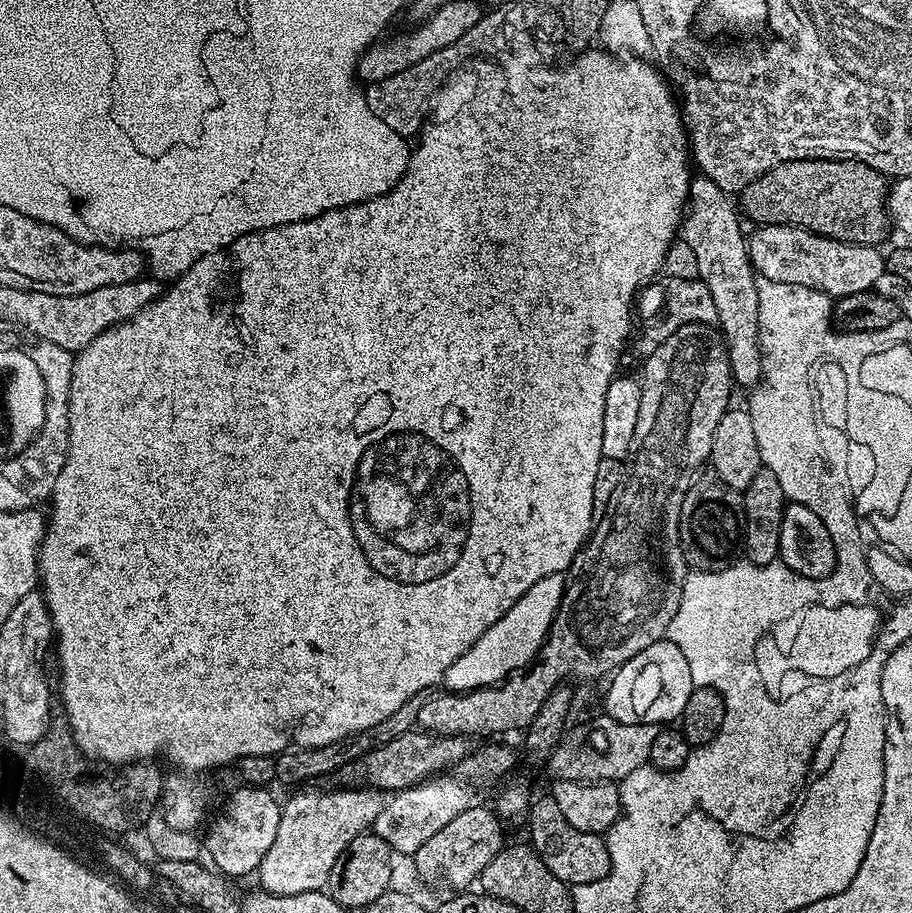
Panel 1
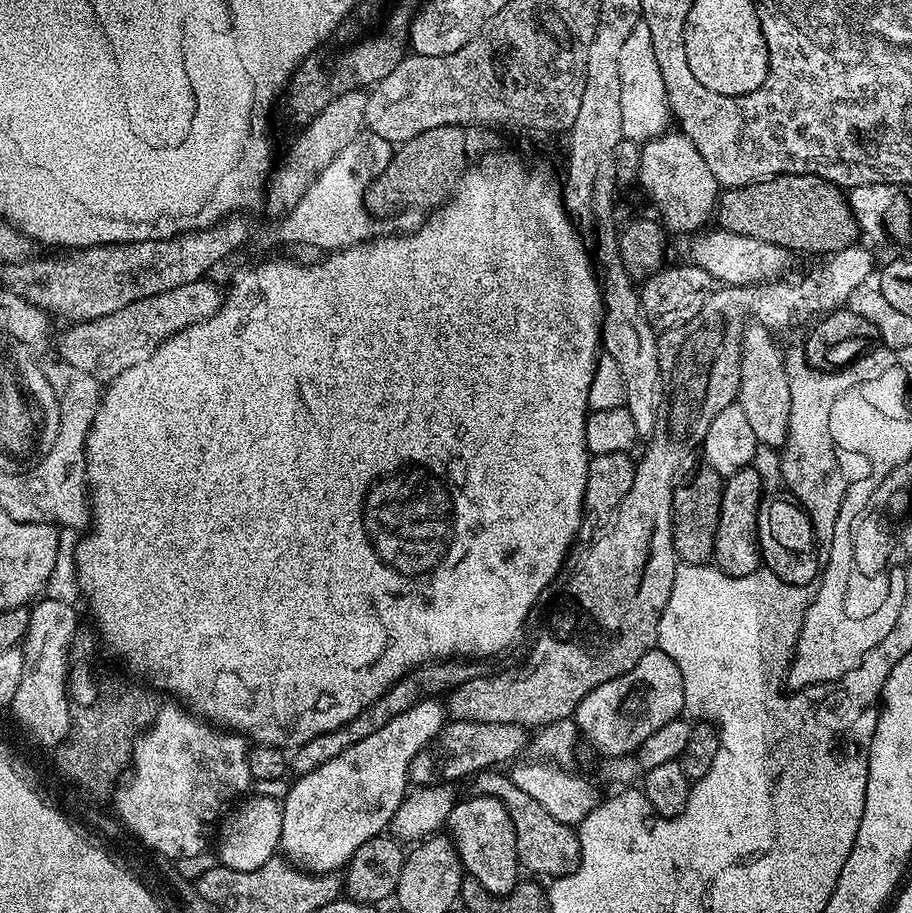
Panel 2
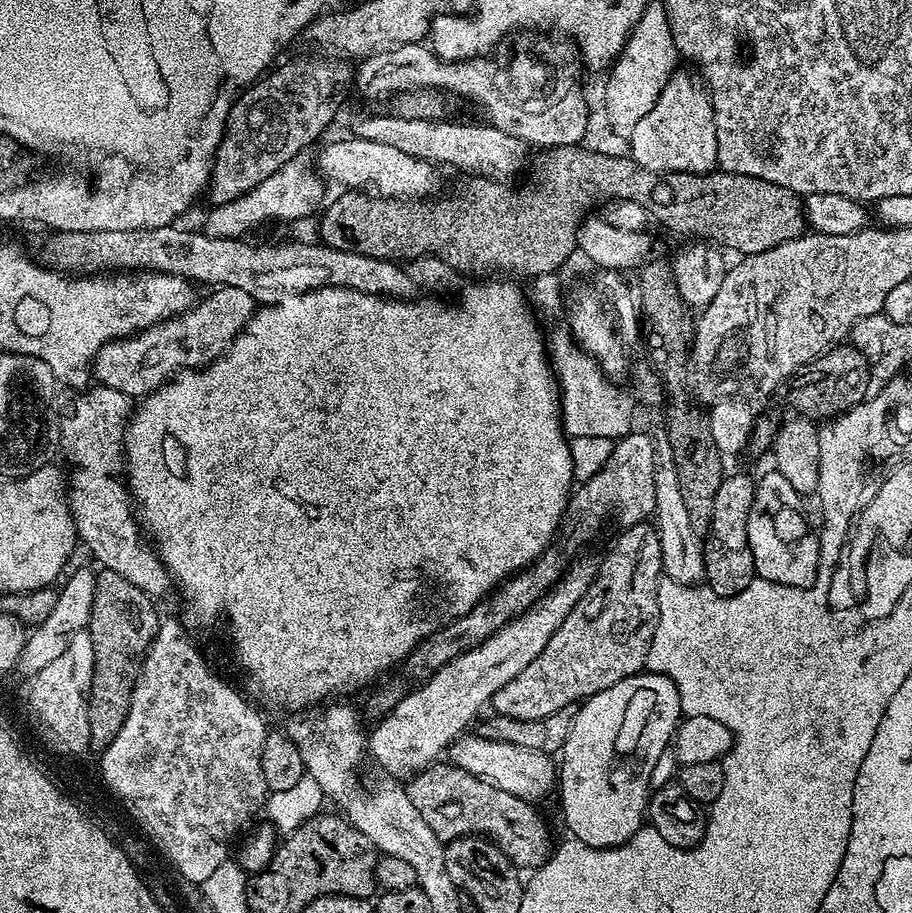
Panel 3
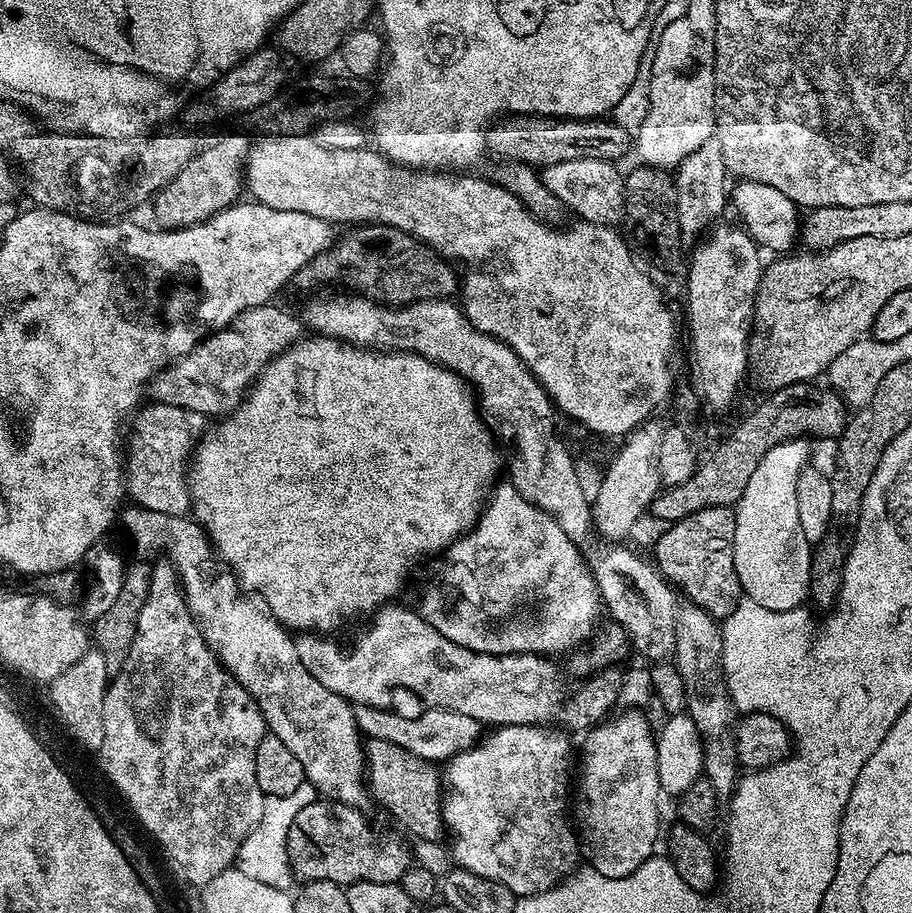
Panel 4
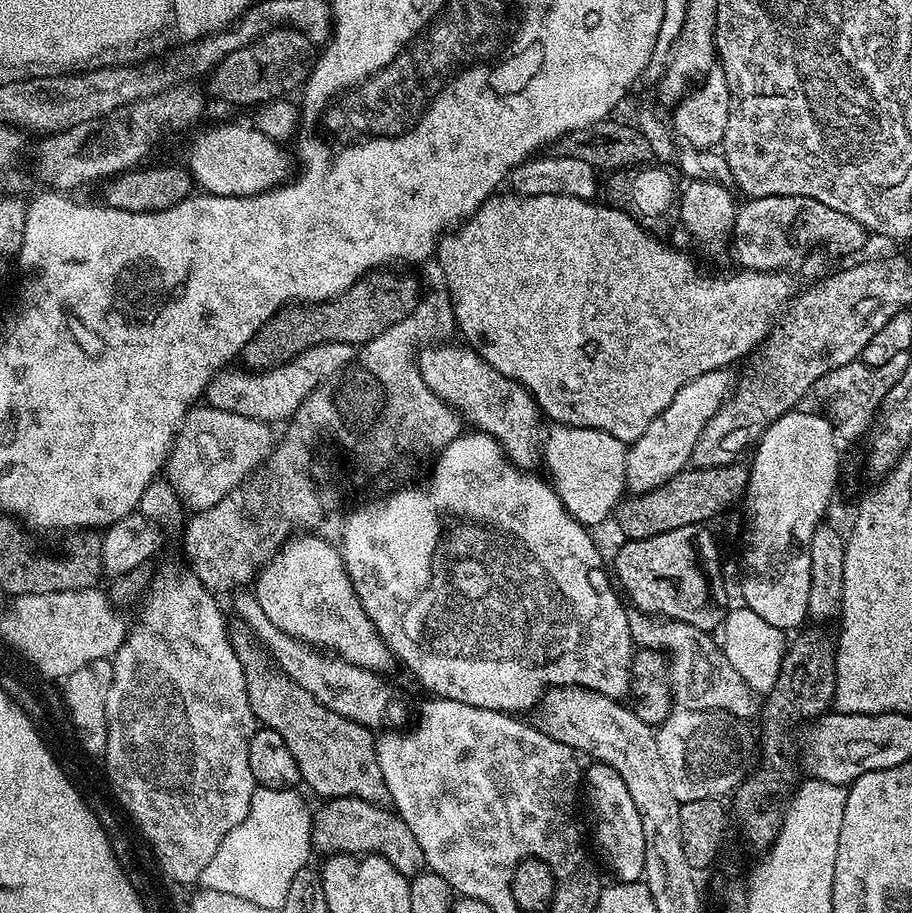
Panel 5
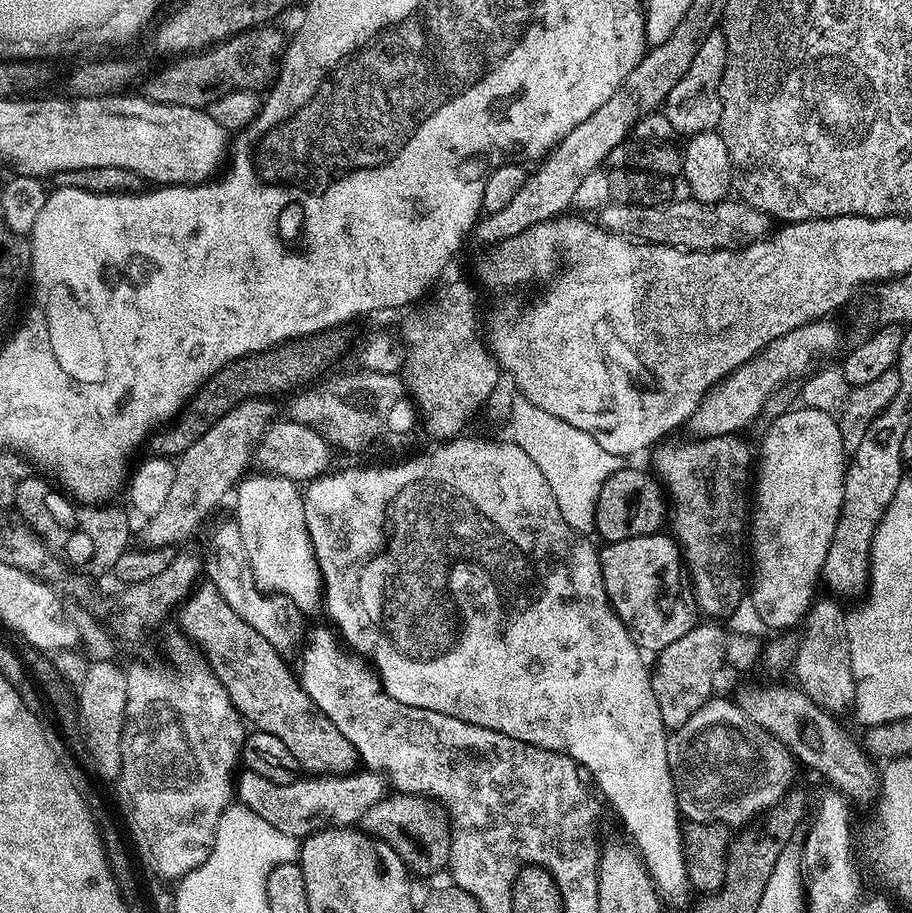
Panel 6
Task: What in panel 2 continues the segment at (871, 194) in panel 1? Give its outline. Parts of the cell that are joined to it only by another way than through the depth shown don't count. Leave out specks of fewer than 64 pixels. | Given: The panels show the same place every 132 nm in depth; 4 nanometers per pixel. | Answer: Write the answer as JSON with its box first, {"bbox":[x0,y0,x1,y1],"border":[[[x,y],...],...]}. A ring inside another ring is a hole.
{"bbox":[715,172,862,254],"border":[[[786,172],[783,176],[772,176],[768,180],[762,182],[754,182],[753,184],[747,184],[741,188],[730,188],[721,191],[720,199],[718,201],[718,207],[716,210],[715,219],[720,220],[719,227],[725,232],[733,232],[734,234],[746,234],[746,238],[762,238],[762,242],[774,242],[778,246],[783,248],[790,248],[795,253],[800,252],[824,252],[820,254],[831,254],[833,252],[841,252],[847,248],[853,247],[857,243],[856,240],[862,236],[862,231],[859,226],[855,215],[852,212],[852,208],[849,204],[849,197],[846,195],[845,189],[841,188],[839,184],[830,182],[826,178],[821,176],[815,176],[814,174],[806,174],[805,172]]]}

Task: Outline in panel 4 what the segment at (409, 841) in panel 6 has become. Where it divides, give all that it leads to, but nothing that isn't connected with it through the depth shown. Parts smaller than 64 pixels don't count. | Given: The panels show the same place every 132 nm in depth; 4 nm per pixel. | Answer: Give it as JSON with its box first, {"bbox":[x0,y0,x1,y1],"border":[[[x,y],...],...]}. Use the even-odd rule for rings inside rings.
{"bbox":[288,798,414,886],"border":[[[323,798],[298,810],[288,835],[288,857],[293,877],[300,882],[321,880],[341,886],[358,882],[399,884],[402,874],[413,867],[414,860],[402,841],[392,836],[379,840],[364,814],[359,808]]]}

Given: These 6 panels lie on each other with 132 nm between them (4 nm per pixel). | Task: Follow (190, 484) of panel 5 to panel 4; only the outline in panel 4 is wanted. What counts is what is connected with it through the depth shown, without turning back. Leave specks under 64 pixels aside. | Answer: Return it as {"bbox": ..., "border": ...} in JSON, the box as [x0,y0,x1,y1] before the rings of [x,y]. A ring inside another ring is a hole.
{"bbox":[125,402,206,515],"border":[[[148,402],[133,417],[133,422],[134,428],[129,440],[128,437],[126,440],[125,459],[125,491],[129,499],[135,505],[158,514],[185,515],[192,506],[192,495],[188,492],[188,469],[192,453],[206,431],[206,417],[194,410],[182,410],[182,406]]]}

